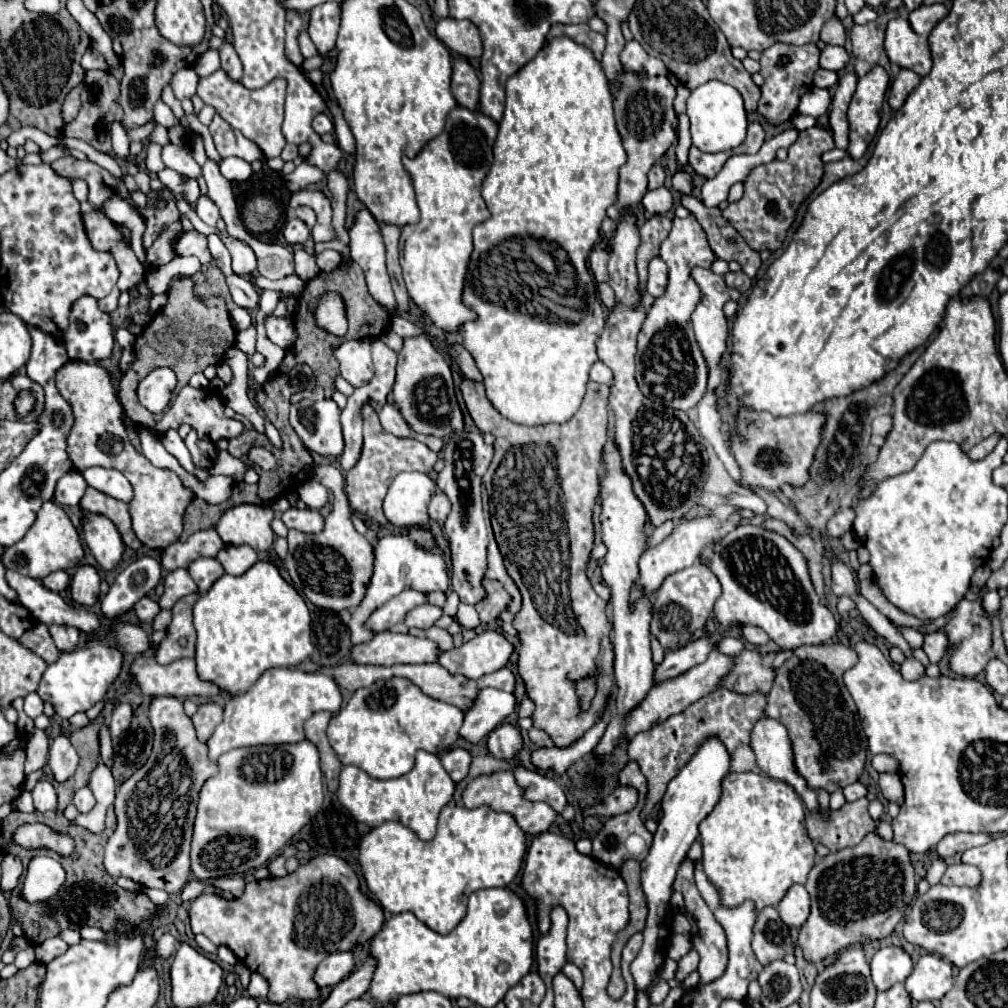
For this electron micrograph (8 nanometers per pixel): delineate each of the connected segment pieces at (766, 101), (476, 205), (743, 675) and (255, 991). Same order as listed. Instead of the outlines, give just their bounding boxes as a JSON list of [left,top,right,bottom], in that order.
[[758,43,820,125],[400,105,498,331],[720,649,774,693],[248,973,268,999]]

